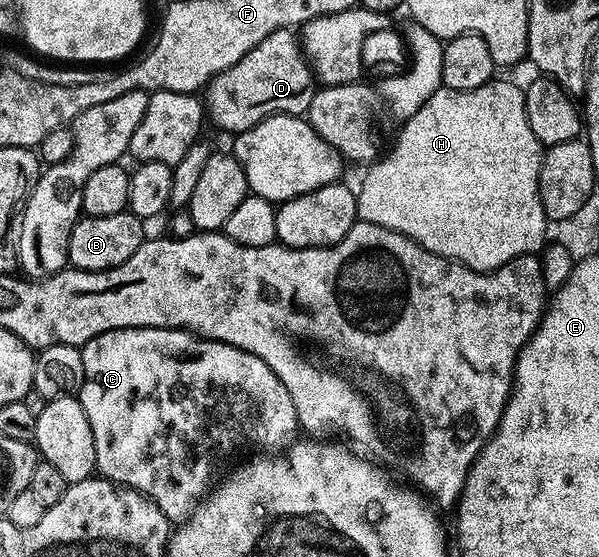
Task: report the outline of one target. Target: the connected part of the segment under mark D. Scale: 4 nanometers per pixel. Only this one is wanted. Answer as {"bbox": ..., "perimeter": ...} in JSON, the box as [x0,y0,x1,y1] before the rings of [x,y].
{"bbox":[206,29,314,132],"perimeter":[[[291,29],[275,30],[242,60],[221,74],[216,74],[206,87],[206,114],[224,130],[239,132],[257,126],[272,114],[307,115],[314,93],[314,75],[303,53],[301,43]]]}

